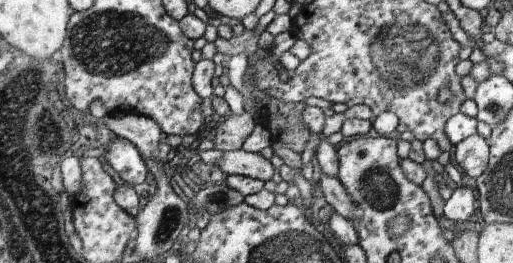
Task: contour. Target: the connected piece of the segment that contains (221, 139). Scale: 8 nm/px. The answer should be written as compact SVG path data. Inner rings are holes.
M249 111L232 115L231 118L219 124L216 138L214 138L215 149L223 151L234 151L241 149L244 140L253 132L257 120L253 119Z

